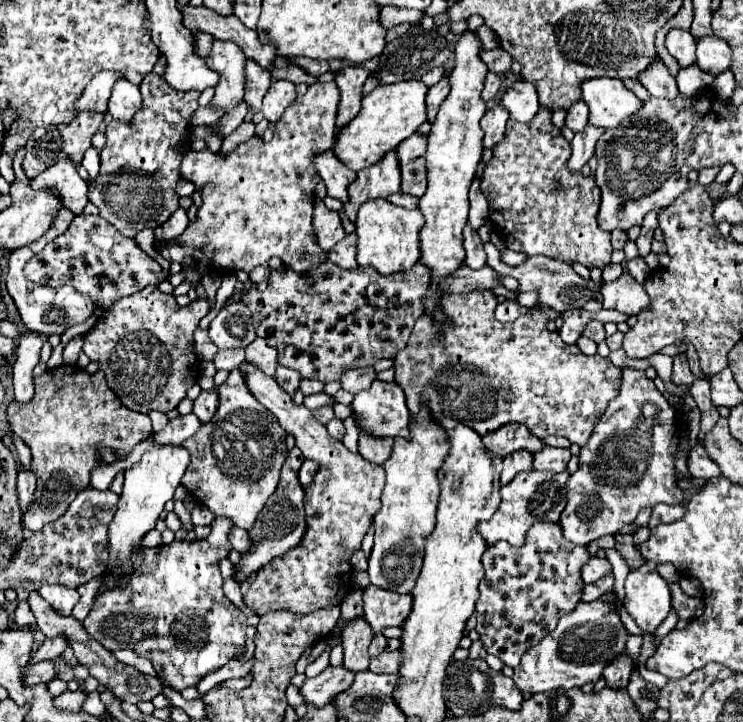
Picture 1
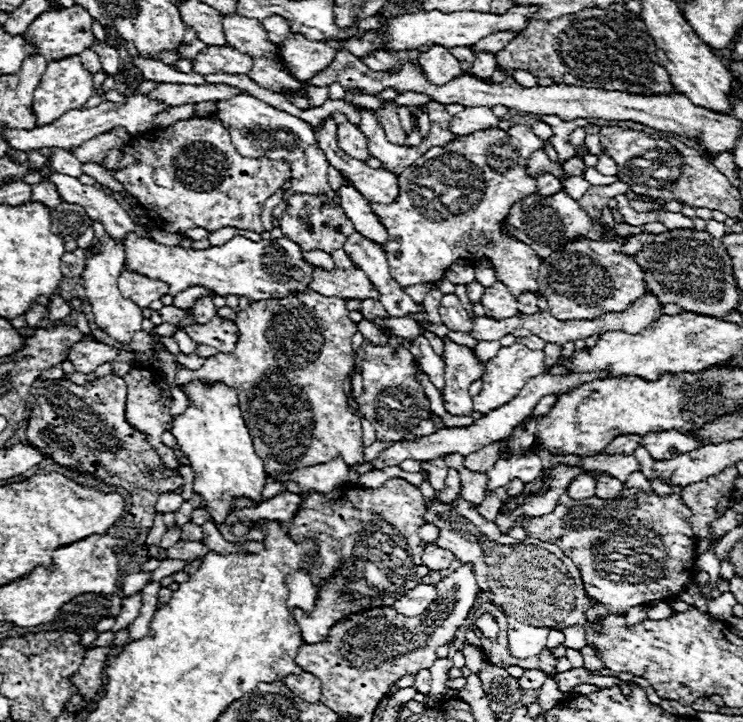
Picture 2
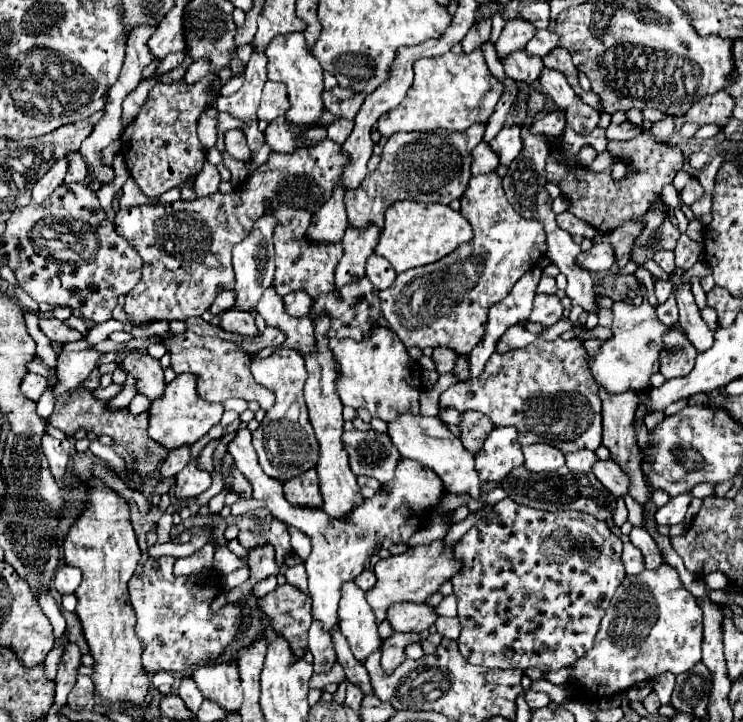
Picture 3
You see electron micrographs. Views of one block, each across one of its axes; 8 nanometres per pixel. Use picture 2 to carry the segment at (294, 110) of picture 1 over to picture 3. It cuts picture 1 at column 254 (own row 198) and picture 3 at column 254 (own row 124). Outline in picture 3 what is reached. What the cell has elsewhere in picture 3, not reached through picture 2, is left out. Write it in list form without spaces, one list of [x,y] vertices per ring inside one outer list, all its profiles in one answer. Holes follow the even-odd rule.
[[[320,142],[314,148],[302,148],[292,154],[270,152],[268,160],[260,164],[248,178],[242,182],[234,192],[222,194],[216,192],[206,198],[196,198],[194,202],[172,202],[172,204],[150,204],[150,206],[136,206],[136,208],[120,208],[116,212],[114,224],[116,234],[126,238],[132,248],[144,260],[142,280],[130,290],[126,296],[126,314],[132,324],[142,324],[146,320],[188,320],[192,316],[202,316],[214,298],[222,290],[234,288],[234,270],[232,270],[232,248],[234,244],[242,242],[246,234],[250,234],[254,222],[266,214],[276,218],[278,226],[274,228],[274,248],[276,248],[276,276],[274,276],[274,290],[284,298],[290,292],[304,290],[312,298],[334,290],[334,268],[342,258],[344,250],[342,244],[338,246],[314,246],[306,242],[306,226],[310,226],[312,214],[330,198],[334,184],[340,182],[342,170],[348,158],[340,152],[340,144],[336,142]]]

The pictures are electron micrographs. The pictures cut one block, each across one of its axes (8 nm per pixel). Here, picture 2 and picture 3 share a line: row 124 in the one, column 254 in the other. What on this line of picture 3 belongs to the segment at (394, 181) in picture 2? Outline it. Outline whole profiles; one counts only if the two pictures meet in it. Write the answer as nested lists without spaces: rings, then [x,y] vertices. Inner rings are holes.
[[[240,310],[224,312],[220,318],[220,328],[226,332],[242,334],[242,336],[256,336],[258,334],[254,318],[248,312],[240,312]]]

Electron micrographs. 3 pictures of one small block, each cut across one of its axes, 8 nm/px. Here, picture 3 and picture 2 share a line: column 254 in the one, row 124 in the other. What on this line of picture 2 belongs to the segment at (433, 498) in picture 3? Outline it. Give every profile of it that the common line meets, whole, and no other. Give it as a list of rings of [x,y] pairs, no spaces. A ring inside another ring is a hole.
[[[472,106],[472,108],[464,108],[460,114],[452,118],[450,130],[454,130],[458,138],[462,138],[478,130],[498,128],[498,124],[500,124],[500,118],[494,116],[494,112],[488,106]]]

